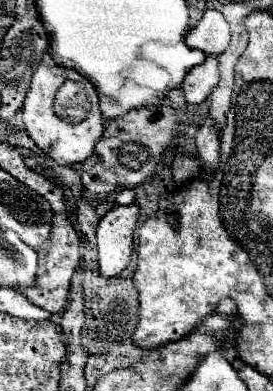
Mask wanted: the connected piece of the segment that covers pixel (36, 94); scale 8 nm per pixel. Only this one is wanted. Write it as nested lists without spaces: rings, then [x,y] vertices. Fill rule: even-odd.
[[[48,52],[42,56],[42,62],[32,76],[32,84],[22,106],[22,118],[30,138],[64,166],[86,160],[104,130],[104,118],[98,108],[98,92],[92,82],[72,68],[58,66]]]

